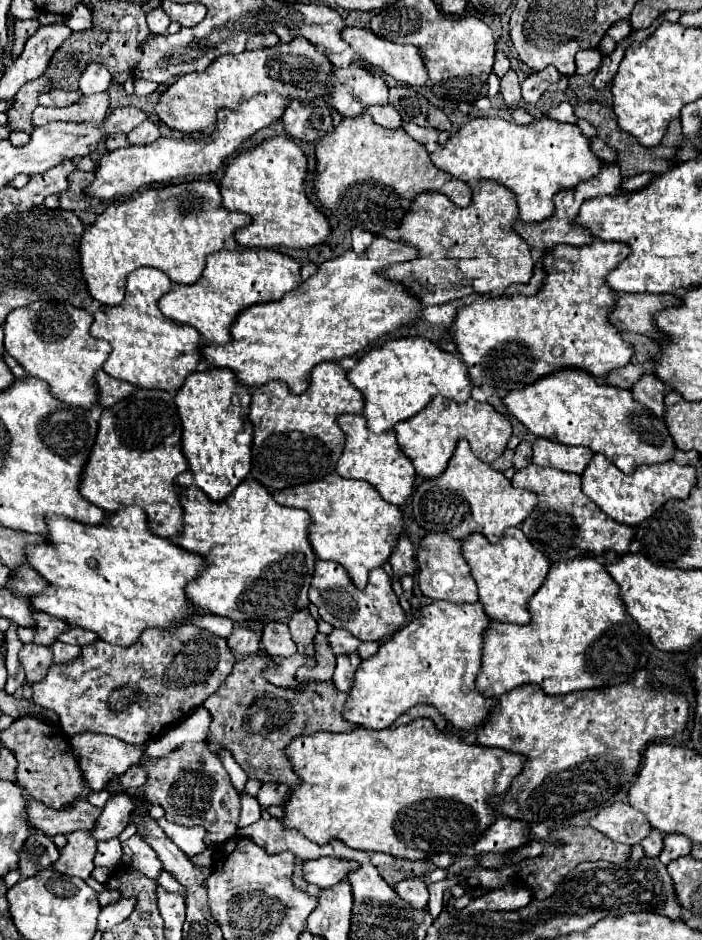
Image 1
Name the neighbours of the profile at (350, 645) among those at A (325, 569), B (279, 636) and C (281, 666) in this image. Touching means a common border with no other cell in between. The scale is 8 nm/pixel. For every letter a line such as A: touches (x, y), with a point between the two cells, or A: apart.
A: touches (349, 632)
B: apart
C: apart

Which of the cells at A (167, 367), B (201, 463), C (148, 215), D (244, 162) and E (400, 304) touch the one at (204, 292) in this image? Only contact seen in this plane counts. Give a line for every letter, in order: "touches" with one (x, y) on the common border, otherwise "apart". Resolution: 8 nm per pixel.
A: touches (174, 319)
B: apart
C: touches (202, 270)
D: touches (262, 248)
E: touches (249, 307)

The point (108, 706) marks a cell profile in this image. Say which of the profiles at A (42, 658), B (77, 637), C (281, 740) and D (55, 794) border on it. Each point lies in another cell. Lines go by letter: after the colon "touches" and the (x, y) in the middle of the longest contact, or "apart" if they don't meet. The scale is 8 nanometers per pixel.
A: touches (43, 677)
B: touches (91, 643)
C: touches (222, 683)
D: touches (64, 733)

